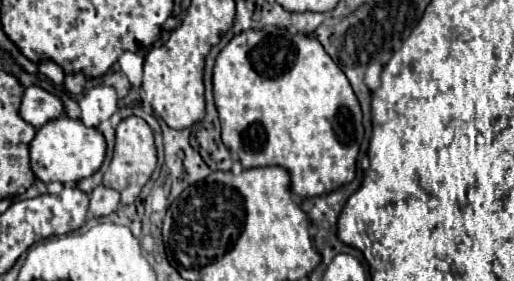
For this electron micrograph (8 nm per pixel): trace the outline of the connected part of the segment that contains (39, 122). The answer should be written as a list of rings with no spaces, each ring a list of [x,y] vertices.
[[[28,87],[20,105],[20,117],[40,129],[48,121],[54,121],[64,115],[64,103],[60,97],[52,95],[42,87]]]

